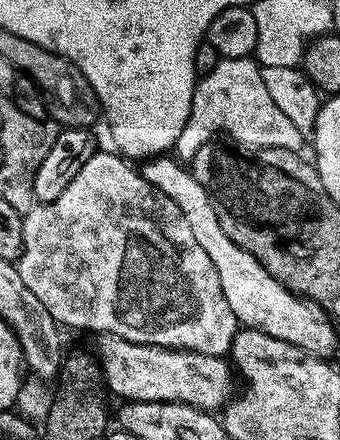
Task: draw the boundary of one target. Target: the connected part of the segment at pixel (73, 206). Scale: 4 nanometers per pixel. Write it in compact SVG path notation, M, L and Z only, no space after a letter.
M96 151L84 163L84 167L80 167L80 171L76 171L76 175L70 183L62 191L60 195L56 195L56 199L51 201L43 201L35 204L33 209L29 209L22 218L22 253L18 256L16 262L17 269L24 284L40 299L44 306L48 307L48 312L52 315L59 326L67 325L70 329L95 329L95 334L101 335L111 333L120 339L128 339L132 343L140 343L141 345L162 345L165 349L190 349L194 353L203 353L204 355L212 355L213 357L225 358L230 352L230 345L234 342L234 337L238 334L240 323L236 319L236 315L232 315L232 307L228 307L228 299L224 299L224 290L220 288L220 275L216 275L216 267L212 267L212 259L208 259L208 251L204 251L204 247L200 247L196 235L192 235L192 227L188 227L188 219L184 219L184 215L180 211L180 207L172 199L157 189L152 183L148 183L148 179L142 177L141 172L137 168L133 169L131 162L127 158L119 155L117 152L102 153Z

